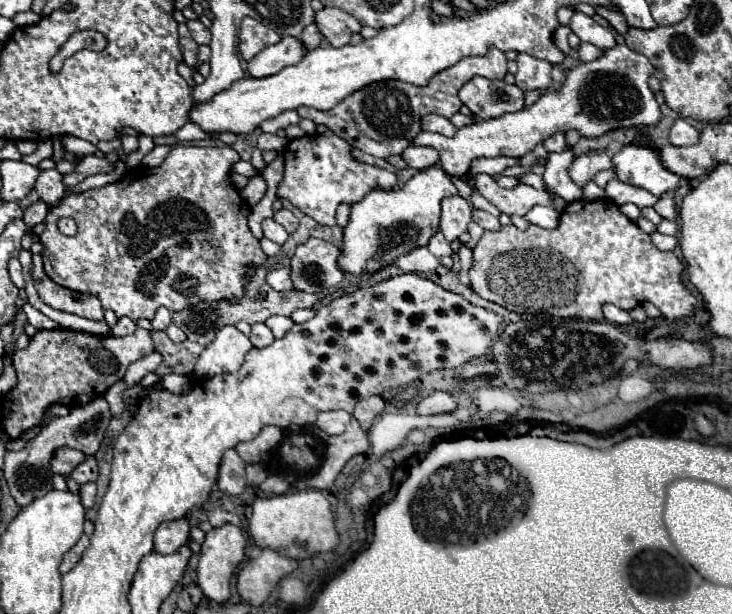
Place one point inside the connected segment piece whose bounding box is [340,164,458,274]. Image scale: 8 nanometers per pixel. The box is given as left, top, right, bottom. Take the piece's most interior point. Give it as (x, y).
(384, 225)

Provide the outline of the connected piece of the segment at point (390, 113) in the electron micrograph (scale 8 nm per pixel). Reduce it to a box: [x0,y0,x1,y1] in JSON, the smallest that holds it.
[298,46,506,154]

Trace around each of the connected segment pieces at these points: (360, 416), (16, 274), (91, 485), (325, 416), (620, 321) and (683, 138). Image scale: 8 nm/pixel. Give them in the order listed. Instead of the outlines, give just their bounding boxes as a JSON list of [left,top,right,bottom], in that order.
[[354,396,386,430],[10,258,24,288],[80,482,96,508],[316,410,350,436],[602,304,632,326],[668,118,700,146]]

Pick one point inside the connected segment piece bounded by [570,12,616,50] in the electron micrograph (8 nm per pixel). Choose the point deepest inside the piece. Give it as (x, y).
(583, 26)

